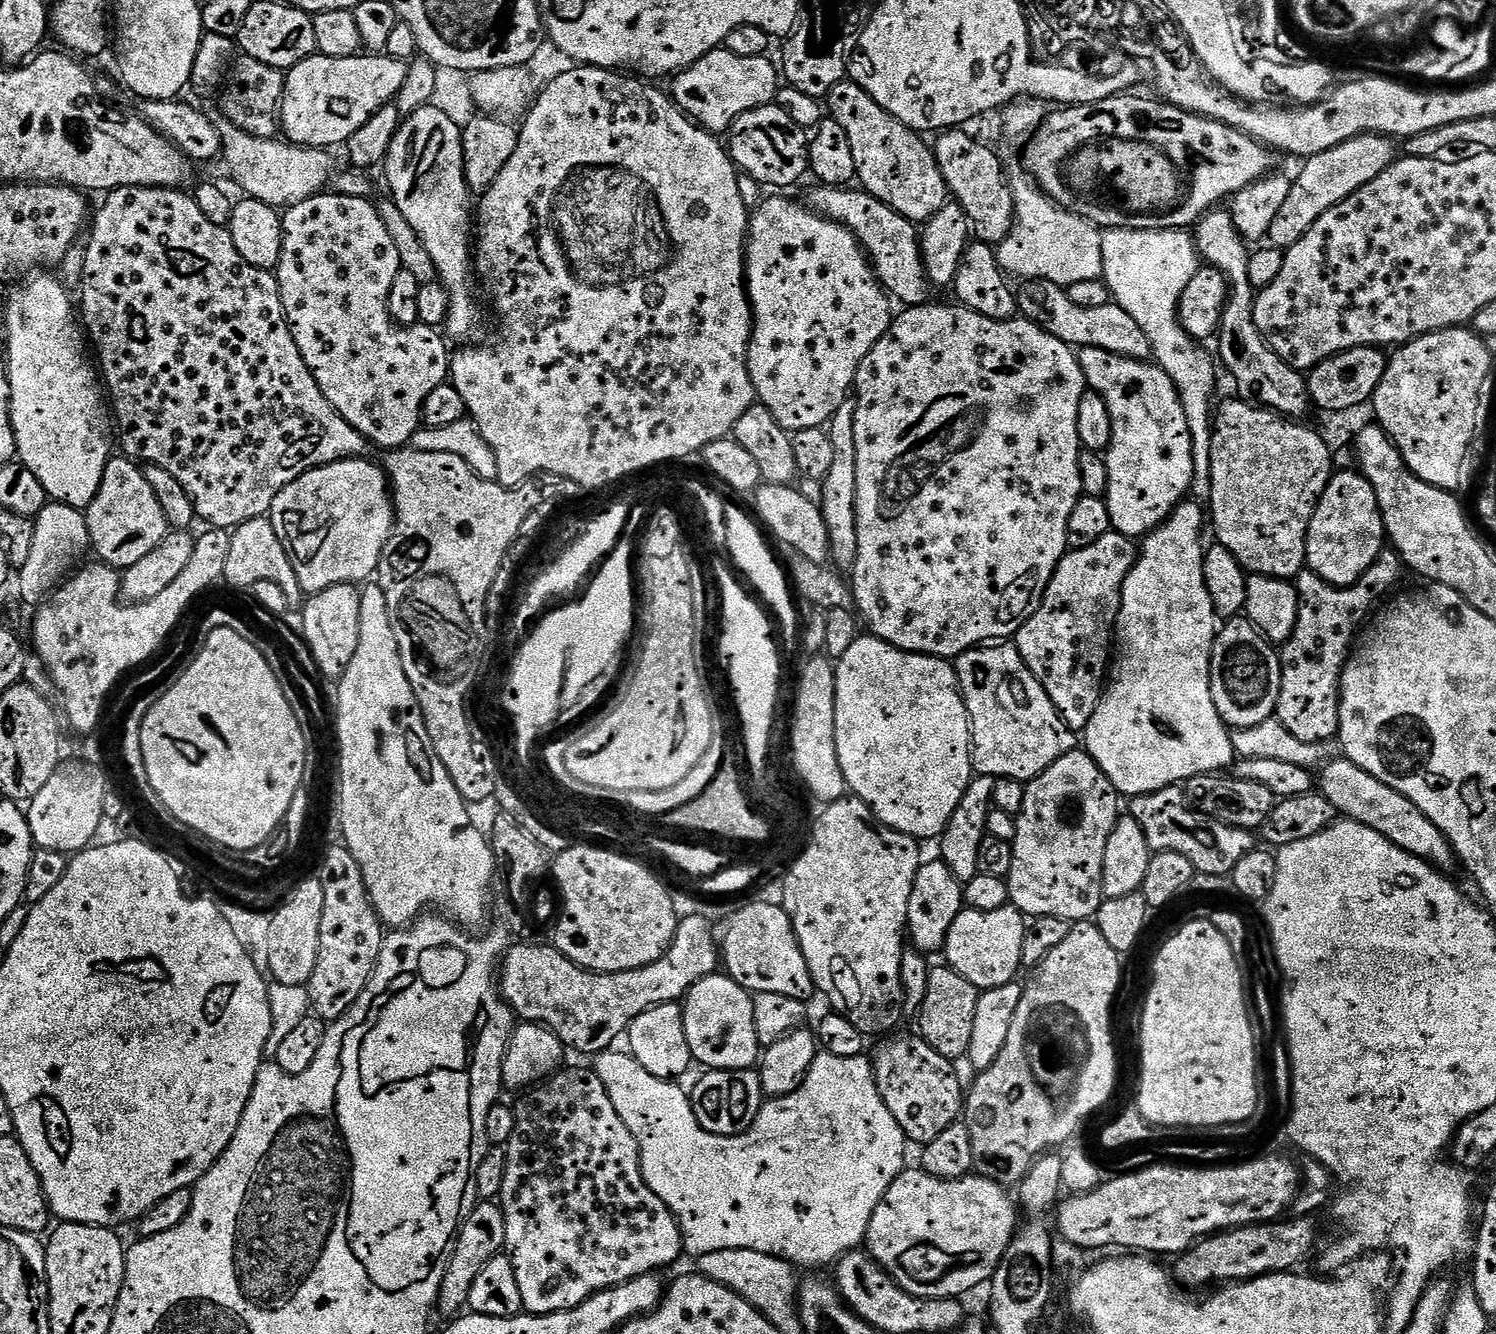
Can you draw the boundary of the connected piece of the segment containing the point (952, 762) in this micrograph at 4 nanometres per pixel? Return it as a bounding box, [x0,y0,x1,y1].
[834,634,974,842]

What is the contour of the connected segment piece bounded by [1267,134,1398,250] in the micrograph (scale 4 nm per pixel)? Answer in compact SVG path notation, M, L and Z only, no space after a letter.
M1365 134L1355 136L1330 150L1322 150L1322 154L1314 154L1303 161L1300 173L1294 176L1290 186L1290 195L1286 198L1286 203L1282 205L1282 210L1278 210L1278 218L1274 218L1273 225L1267 234L1271 247L1283 248L1287 250L1326 214L1338 202L1350 198L1366 182L1374 182L1382 170L1386 170L1392 165L1393 160L1397 159L1398 148L1391 139L1386 136L1375 134Z

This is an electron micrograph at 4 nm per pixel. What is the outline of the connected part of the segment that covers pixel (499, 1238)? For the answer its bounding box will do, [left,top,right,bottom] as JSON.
[439,1203,506,1318]

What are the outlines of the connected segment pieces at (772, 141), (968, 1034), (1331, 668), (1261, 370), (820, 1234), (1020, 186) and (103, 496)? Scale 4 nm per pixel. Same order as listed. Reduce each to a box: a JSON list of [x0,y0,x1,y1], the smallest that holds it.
[[726,102,809,190],[918,966,980,1061],[1275,550,1406,744],[1194,210,1313,418],[594,1050,906,1268],[998,175,1104,286],[86,454,170,570]]

